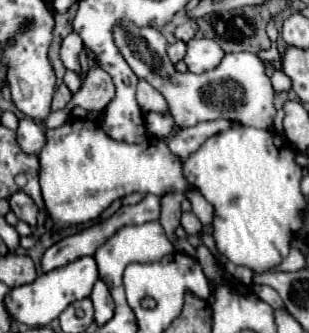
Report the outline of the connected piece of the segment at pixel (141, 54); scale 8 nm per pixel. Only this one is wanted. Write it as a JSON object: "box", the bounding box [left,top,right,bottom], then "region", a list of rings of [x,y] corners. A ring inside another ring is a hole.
{"box":[113,21,273,129],"region":[[[119,21],[113,29],[113,41],[121,51],[127,65],[139,79],[149,81],[169,103],[169,111],[175,119],[177,127],[193,127],[201,121],[213,119],[231,119],[239,121],[247,127],[271,129],[273,125],[273,87],[267,75],[265,65],[255,53],[227,53],[219,67],[205,71],[201,75],[193,73],[177,73],[175,65],[167,57],[167,41],[165,37],[153,27],[139,27],[131,25],[131,21]],[[243,67],[243,73],[237,69]]]}

